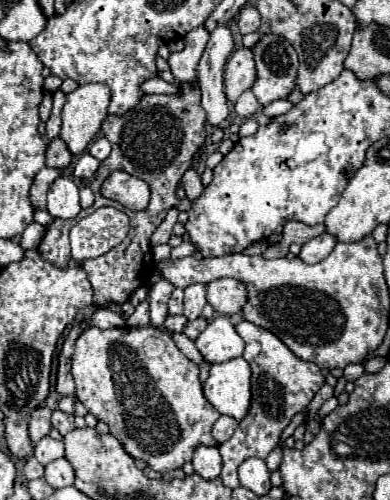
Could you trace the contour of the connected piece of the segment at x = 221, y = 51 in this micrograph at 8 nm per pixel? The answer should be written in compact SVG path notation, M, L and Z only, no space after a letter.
M219 25L217 29L211 31L211 39L209 39L209 43L207 43L205 51L203 51L201 61L199 61L199 87L201 87L201 95L203 95L201 105L207 111L207 121L211 125L219 125L229 115L227 97L225 97L225 91L223 91L223 69L225 69L225 63L227 63L231 53L233 53L231 29L227 25Z

